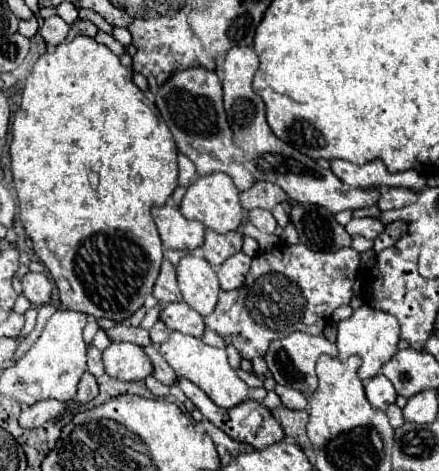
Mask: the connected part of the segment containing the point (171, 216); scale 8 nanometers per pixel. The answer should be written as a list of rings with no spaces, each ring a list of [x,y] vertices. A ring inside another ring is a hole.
[[[163,205],[153,207],[151,215],[159,229],[165,249],[197,249],[205,237],[205,225],[199,221],[189,221],[181,215],[177,207]]]

